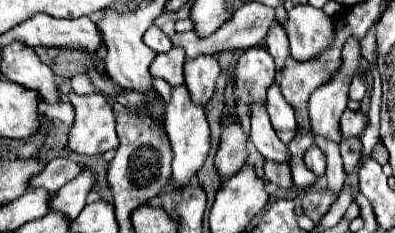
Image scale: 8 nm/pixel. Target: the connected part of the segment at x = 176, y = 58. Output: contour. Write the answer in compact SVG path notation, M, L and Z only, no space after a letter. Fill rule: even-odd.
M172 47L166 53L158 53L150 65L150 75L164 79L168 85L176 87L184 83L182 67L184 67L184 51L180 47Z

